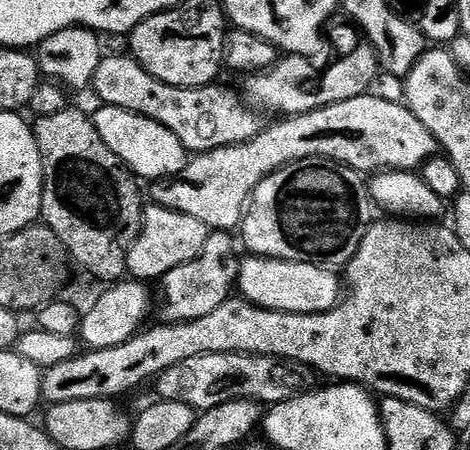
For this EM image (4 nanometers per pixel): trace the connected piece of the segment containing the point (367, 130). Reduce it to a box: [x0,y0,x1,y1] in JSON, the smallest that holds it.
[153,95,439,231]

